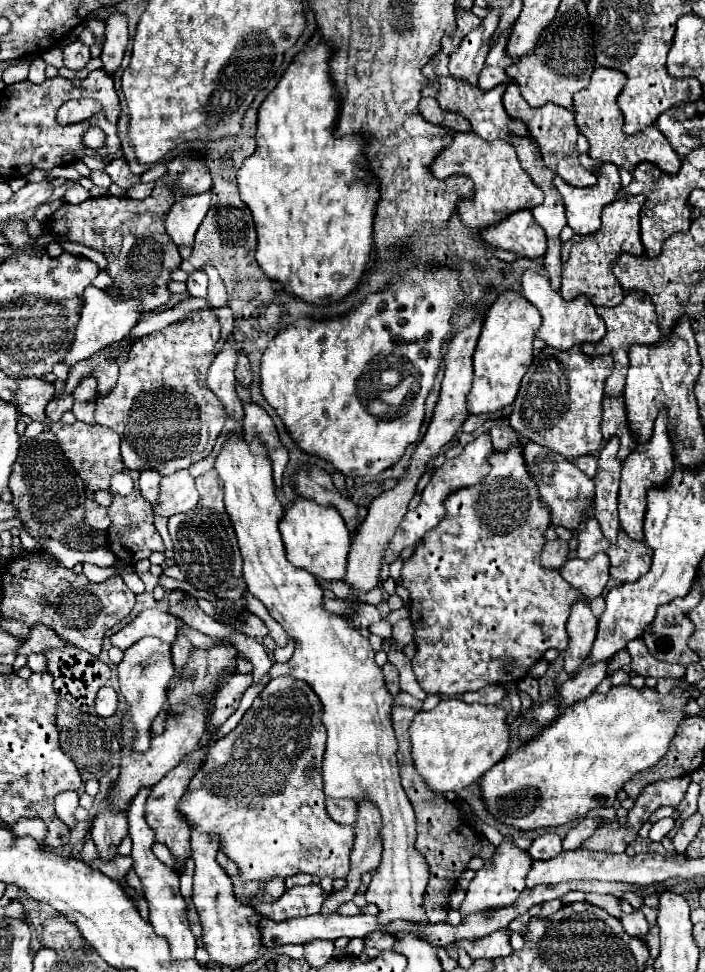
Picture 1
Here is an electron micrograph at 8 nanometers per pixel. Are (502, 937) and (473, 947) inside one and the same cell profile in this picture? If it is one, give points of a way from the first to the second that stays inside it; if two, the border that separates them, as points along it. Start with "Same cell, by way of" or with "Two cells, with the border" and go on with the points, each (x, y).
Same cell, by way of (487, 942)

